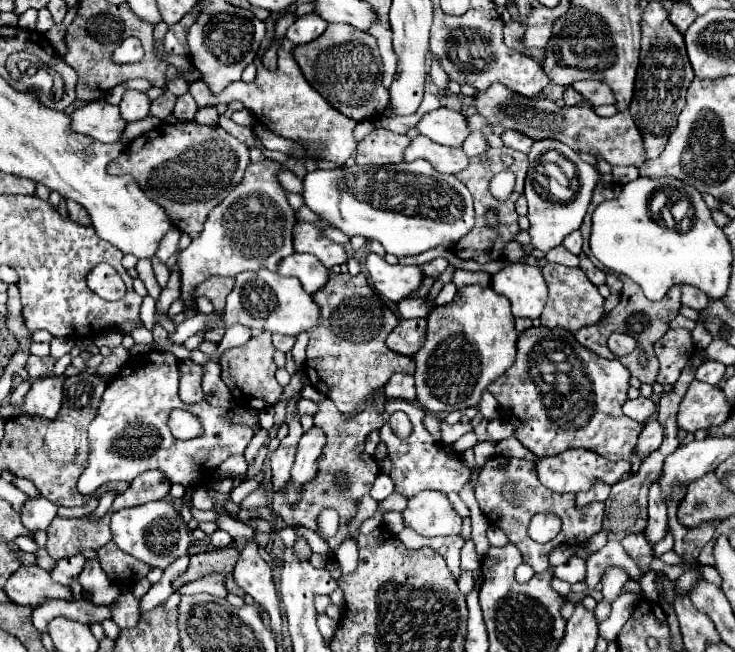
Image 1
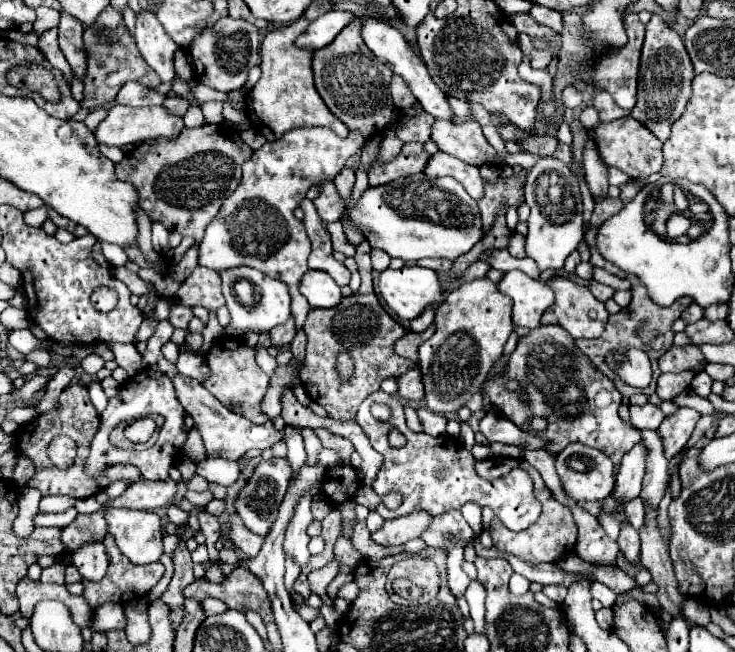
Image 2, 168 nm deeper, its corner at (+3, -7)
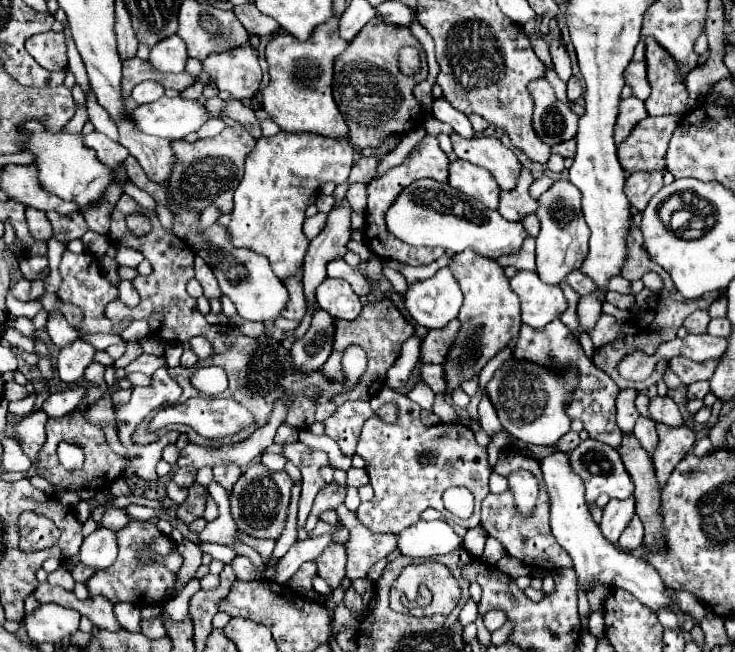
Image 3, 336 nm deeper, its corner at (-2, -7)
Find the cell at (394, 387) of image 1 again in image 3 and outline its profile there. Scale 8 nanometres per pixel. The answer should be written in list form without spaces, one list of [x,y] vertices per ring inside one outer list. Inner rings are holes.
[[[422,364],[420,368],[420,378],[422,382],[432,388],[432,392],[444,392],[446,384],[442,380],[442,366],[434,366],[434,364]]]

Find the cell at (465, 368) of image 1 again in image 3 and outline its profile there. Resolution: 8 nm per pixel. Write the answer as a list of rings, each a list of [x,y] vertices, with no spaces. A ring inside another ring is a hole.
[[[466,250],[462,254],[454,254],[454,258],[450,260],[450,270],[460,284],[460,290],[464,294],[464,304],[458,314],[460,330],[454,342],[450,344],[446,362],[442,364],[446,380],[446,392],[444,392],[446,398],[450,398],[458,388],[462,388],[462,382],[476,378],[480,370],[486,366],[486,362],[494,358],[502,348],[506,348],[522,326],[518,296],[510,290],[504,270],[494,260]]]

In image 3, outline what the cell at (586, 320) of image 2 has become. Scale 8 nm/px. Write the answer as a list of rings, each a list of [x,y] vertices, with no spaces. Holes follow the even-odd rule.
[[[600,314],[596,326],[588,332],[590,340],[594,342],[594,346],[602,346],[602,344],[608,344],[610,340],[614,340],[620,332],[620,324],[614,316],[610,314]]]

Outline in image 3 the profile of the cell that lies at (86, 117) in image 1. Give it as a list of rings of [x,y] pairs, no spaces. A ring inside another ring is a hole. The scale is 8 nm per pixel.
[[[180,96],[156,100],[152,104],[138,106],[128,114],[134,128],[144,134],[182,140],[190,132],[198,130],[206,120],[206,106],[200,106],[196,100],[182,100]]]

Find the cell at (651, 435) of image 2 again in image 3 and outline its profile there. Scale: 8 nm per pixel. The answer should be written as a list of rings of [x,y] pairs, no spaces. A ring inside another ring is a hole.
[[[638,418],[634,426],[634,436],[640,442],[640,446],[646,450],[646,454],[652,458],[656,448],[658,448],[658,434],[656,434],[656,424],[650,418]]]

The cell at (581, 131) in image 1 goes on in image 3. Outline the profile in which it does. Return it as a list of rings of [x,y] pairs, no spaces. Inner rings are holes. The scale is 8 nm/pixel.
[[[648,116],[640,120],[630,136],[618,144],[618,160],[628,174],[634,172],[664,172],[666,150],[678,116]]]

